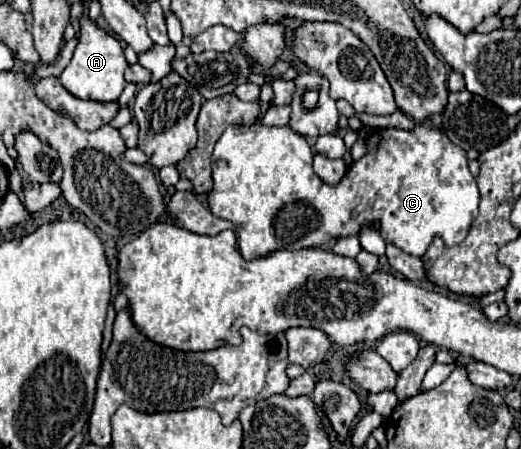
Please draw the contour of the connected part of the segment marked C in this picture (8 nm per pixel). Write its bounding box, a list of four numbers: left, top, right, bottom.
[208,123,480,261]

